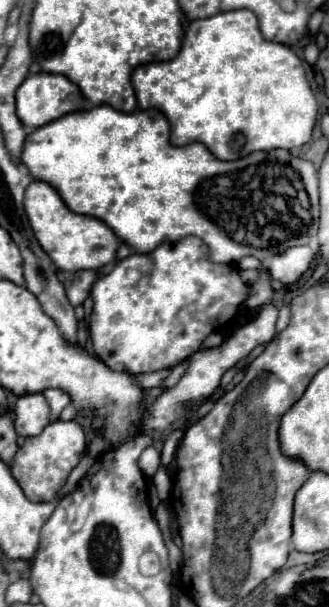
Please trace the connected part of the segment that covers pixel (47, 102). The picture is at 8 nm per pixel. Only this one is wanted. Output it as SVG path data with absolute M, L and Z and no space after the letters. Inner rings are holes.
M48 72L30 74L16 92L16 110L22 124L36 130L46 126L48 122L54 122L56 118L62 118L64 114L84 110L84 96L74 82L70 82L60 74L48 74Z

